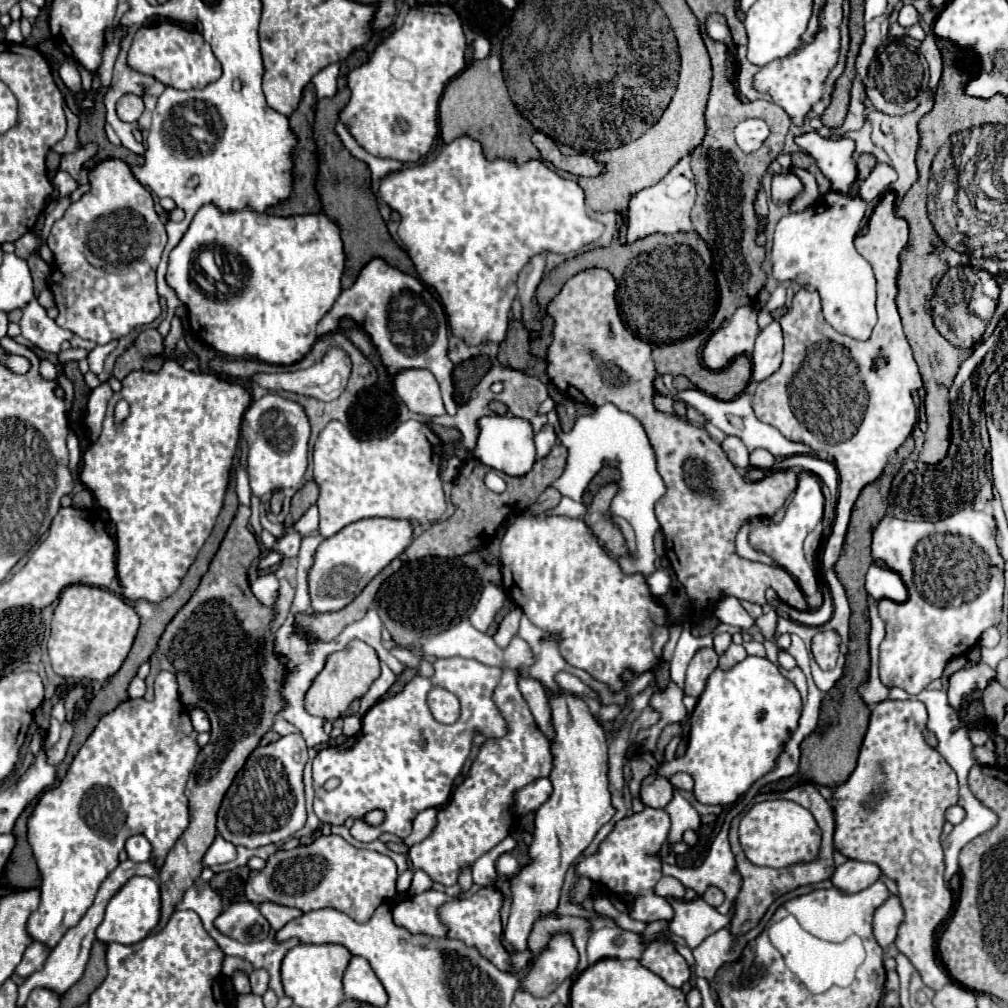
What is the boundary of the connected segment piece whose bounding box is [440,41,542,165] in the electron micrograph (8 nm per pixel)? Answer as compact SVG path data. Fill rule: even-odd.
M494 41L494 49L490 57L484 61L474 61L466 71L462 71L452 83L448 83L442 101L440 101L440 133L442 141L450 143L462 135L468 135L476 141L482 143L484 157L488 161L494 159L508 159L514 161L516 165L522 165L530 159L540 159L536 147L532 145L530 137L536 131L528 119L524 119L516 107L508 91L506 83L502 77L502 71L496 67L496 61L492 63L494 57L500 53L500 41Z

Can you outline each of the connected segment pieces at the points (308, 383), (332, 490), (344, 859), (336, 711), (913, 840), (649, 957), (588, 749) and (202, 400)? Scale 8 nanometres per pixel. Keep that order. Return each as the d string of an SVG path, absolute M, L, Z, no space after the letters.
M330 349L320 361L316 361L308 369L290 371L290 373L256 373L256 375L252 375L252 381L266 385L270 391L292 391L292 393L316 397L320 401L332 401L344 391L350 371L352 369L350 369L348 355L344 355L344 351L340 351L340 349Z
M418 421L400 423L400 427L396 427L394 433L390 433L388 437L370 441L354 439L354 435L342 423L328 423L320 431L312 453L314 481L320 485L320 497L316 503L320 511L320 535L332 537L348 523L354 523L364 517L396 517L408 519L414 525L438 521L446 511L442 479L438 475L440 453L442 441L424 423Z
M328 835L318 837L308 845L298 845L290 851L276 851L266 861L266 867L262 871L250 871L250 877L246 881L244 893L250 903L260 905L264 901L272 901L286 907L296 907L304 913L314 909L326 909L332 907L336 911L346 913L356 923L368 923L374 911L384 903L384 899L390 899L396 895L396 865L388 855L382 855L378 851L370 849L356 849L340 835Z
M356 639L348 643L342 651L328 655L324 669L314 677L310 689L306 691L304 709L310 715L324 717L326 721L336 721L356 697L362 697L368 691L368 687L378 675L380 675L380 661L376 651L370 645Z
M884 699L876 703L870 713L870 723L864 735L864 743L860 747L858 765L848 777L848 781L834 789L830 803L836 815L834 847L848 859L876 863L882 875L896 881L906 917L898 929L898 937L894 945L898 953L910 959L914 969L920 973L922 981L930 989L938 991L950 981L950 975L936 957L934 931L938 923L946 919L948 913L952 911L952 893L948 889L948 883L944 881L944 855L940 845L940 833L946 821L944 819L946 809L956 805L958 801L958 781L956 781L956 773L946 763L946 759L924 741L922 735L924 729L926 729L924 703L916 699L908 699L908 701Z
M656 939L654 943L650 943L640 963L648 967L652 973L660 975L672 987L682 987L682 983L690 979L688 963L678 955L674 945L670 945L670 941L666 939Z
M548 691L548 703L550 703L550 717L552 717L552 729L554 739L550 741L550 753L552 753L552 795L550 799L536 811L536 829L534 829L534 841L530 845L530 857L532 863L524 867L514 879L512 879L512 911L508 925L504 929L504 939L512 945L512 949L526 949L526 937L532 929L532 921L544 913L552 913L560 899L560 887L564 883L566 869L580 857L580 853L592 843L596 833L602 825L606 825L614 815L616 809L612 805L610 789L608 789L608 737L604 727L594 719L590 707L572 693L554 693Z
M166 359L160 371L144 371L144 369L134 369L132 373L128 373L122 379L122 391L116 395L118 399L126 399L130 405L130 415L120 423L114 425L114 415L112 409L116 405L116 401L108 403L108 411L104 417L104 425L102 425L102 433L100 437L86 447L84 455L82 455L82 471L80 471L80 481L92 491L94 499L98 501L98 505L102 509L108 511L110 521L116 525L116 571L118 571L118 579L122 585L122 595L130 601L138 601L138 599L146 599L150 603L160 603L166 597L170 597L182 583L182 577L186 575L188 567L194 563L198 551L202 549L204 541L208 539L216 517L222 509L222 501L224 501L224 493L228 487L228 477L230 477L230 467L232 467L232 459L238 447L238 439L240 439L240 421L244 411L250 405L250 393L238 385L238 383L230 383L226 379L220 379L214 373L202 373L202 371L186 371L176 359Z

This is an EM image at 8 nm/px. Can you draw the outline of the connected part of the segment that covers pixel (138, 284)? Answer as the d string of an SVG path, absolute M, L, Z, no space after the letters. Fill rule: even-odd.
M100 161L88 173L88 181L90 191L52 225L46 243L54 255L54 271L48 287L58 309L56 323L82 339L104 345L160 315L156 267L166 247L166 229L154 211L150 191L138 183L124 161ZM102 277L110 281L102 283Z

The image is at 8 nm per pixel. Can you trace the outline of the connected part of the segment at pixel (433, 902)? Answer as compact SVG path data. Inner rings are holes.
M424 891L420 895L414 895L402 903L398 903L392 911L394 923L398 927L404 927L412 935L430 935L430 937L442 937L446 935L446 927L440 923L436 911L446 901L452 901L454 897L448 897L446 893L438 891Z

